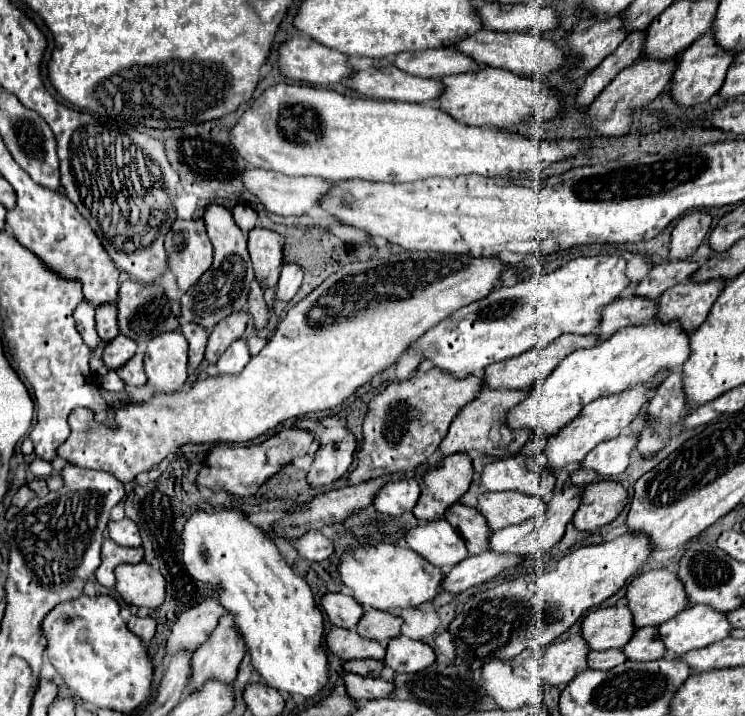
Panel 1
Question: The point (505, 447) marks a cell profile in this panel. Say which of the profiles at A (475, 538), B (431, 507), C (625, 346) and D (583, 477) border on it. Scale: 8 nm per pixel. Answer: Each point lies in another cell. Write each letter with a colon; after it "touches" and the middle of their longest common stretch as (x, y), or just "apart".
A: apart
B: touches (458, 453)
C: touches (511, 409)
D: apart

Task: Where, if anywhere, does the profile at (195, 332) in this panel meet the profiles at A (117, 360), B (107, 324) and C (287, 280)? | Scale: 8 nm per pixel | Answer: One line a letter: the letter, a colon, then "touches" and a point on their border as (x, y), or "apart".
A: apart
B: apart
C: apart

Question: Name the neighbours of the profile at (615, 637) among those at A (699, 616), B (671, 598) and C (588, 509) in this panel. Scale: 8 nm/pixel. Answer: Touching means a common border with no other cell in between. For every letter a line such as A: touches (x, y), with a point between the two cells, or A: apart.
A: apart
B: touches (630, 613)
C: apart

